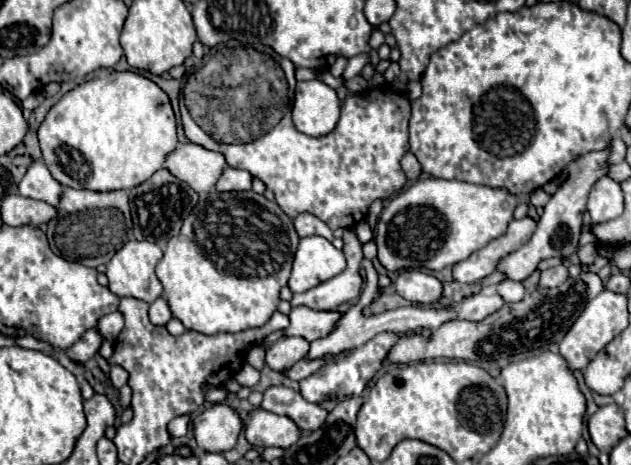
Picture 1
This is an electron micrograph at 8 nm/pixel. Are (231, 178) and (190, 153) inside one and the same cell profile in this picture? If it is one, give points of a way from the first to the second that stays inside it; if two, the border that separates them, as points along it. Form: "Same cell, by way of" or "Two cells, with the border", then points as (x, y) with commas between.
Two cells, with the border (214, 189), (216, 183), (220, 180), (220, 177), (222, 176), (222, 173), (224, 172), (224, 169), (227, 166)

